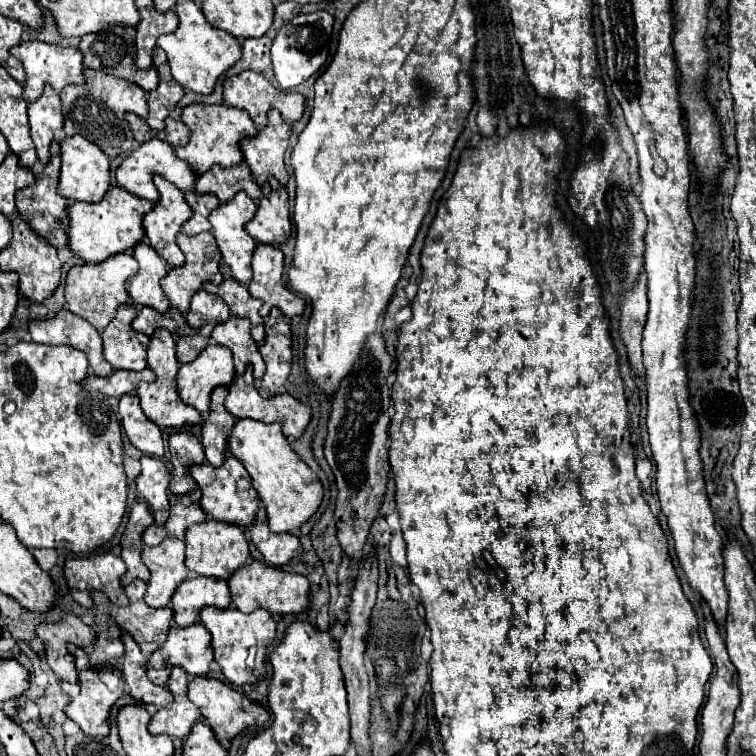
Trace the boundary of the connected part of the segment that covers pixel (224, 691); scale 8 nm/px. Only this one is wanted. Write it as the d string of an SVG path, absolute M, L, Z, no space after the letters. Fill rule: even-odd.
M194 677L188 683L188 699L202 711L202 717L208 721L208 725L212 727L212 731L216 733L218 741L230 741L236 733L240 733L246 727L260 727L268 721L268 713L262 705L250 701L246 695L238 693L236 689L232 689L230 685L218 681L218 679L210 679L210 677Z

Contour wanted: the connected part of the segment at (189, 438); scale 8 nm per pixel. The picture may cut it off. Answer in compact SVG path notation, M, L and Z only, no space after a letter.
M174 431L168 437L168 449L170 449L170 463L172 463L172 485L170 491L174 495L190 493L194 483L188 479L188 467L196 463L204 463L204 449L196 435L190 431Z

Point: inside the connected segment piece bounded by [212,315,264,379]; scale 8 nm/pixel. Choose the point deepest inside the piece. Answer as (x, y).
(235, 333)

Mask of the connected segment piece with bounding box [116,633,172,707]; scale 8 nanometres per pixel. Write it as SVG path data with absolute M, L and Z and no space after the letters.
M122 633L122 643L124 643L124 655L118 659L120 665L116 665L122 671L122 677L130 689L130 695L134 699L140 699L144 703L152 703L156 707L168 705L172 701L172 693L168 693L166 687L152 685L144 673L144 661L146 657L142 655L140 647L128 633Z

